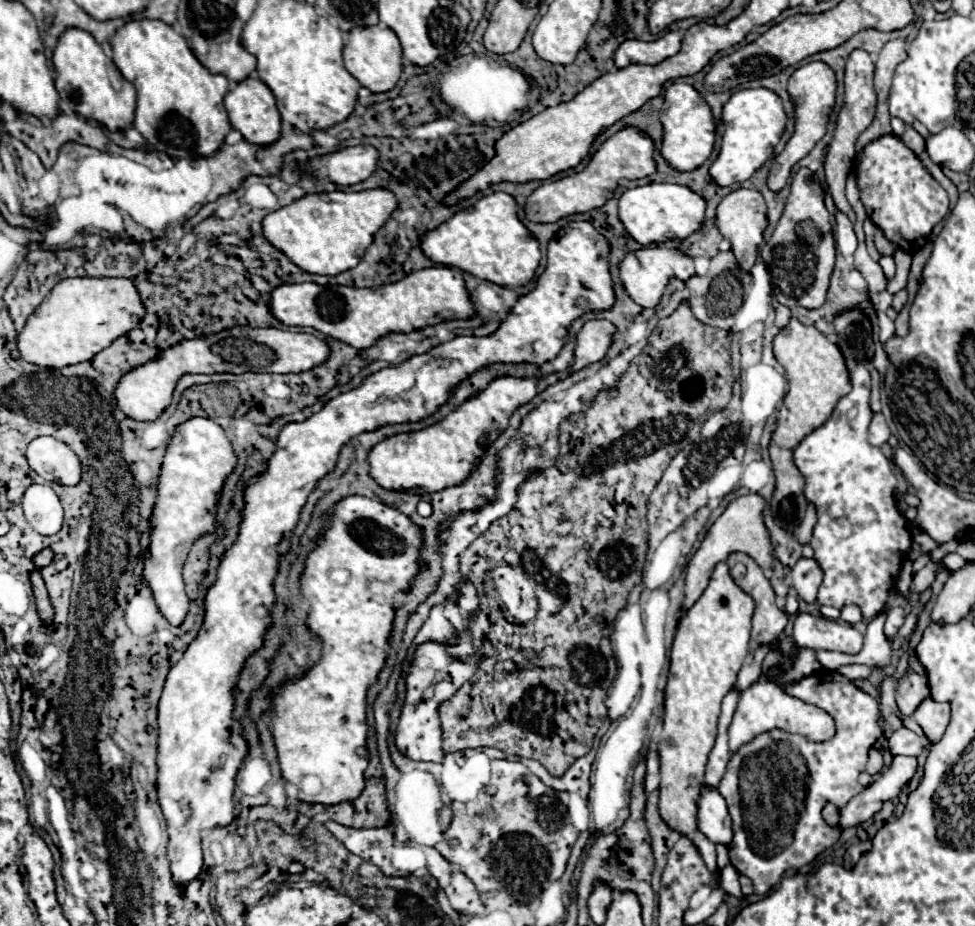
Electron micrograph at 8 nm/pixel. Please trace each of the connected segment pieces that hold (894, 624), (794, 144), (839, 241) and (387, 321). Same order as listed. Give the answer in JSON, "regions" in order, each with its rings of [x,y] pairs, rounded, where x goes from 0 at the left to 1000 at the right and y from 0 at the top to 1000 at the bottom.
{"regions":[[[[915,656],[911,660],[911,668],[909,668],[909,675],[907,675],[907,684],[909,688],[917,688],[921,684],[921,679],[925,677],[927,673],[927,658],[925,656]]],[[[843,66],[827,68],[827,70],[818,72],[812,79],[812,83],[808,85],[808,100],[810,100],[814,116],[816,116],[816,135],[814,135],[814,146],[806,154],[804,163],[800,167],[796,167],[794,174],[792,174],[792,180],[790,180],[790,187],[788,187],[788,204],[790,206],[800,206],[806,200],[810,185],[812,185],[812,178],[818,176],[823,170],[827,170],[831,165],[831,161],[847,144],[847,133],[849,133],[849,126],[851,126],[855,109],[857,109],[855,77]]],[[[862,228],[857,230],[857,239],[855,239],[855,258],[857,258],[857,269],[870,280],[876,275],[878,271],[878,254],[874,247],[874,239],[864,232]]],[[[441,288],[433,293],[425,293],[406,306],[398,306],[384,312],[365,312],[353,308],[326,308],[326,306],[302,306],[302,308],[285,308],[277,319],[277,338],[281,344],[295,353],[320,353],[336,364],[343,364],[351,370],[357,370],[365,377],[377,377],[386,370],[388,364],[410,357],[421,360],[425,355],[445,351],[457,344],[480,344],[486,334],[482,319],[476,310],[474,297],[466,295],[462,288]]]]}

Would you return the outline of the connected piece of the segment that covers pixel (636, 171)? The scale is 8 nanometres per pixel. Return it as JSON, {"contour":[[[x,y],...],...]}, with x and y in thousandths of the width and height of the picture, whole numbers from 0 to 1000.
{"contour":[[[642,137],[634,141],[632,146],[628,146],[617,154],[617,159],[607,167],[605,176],[597,185],[576,191],[568,198],[558,198],[550,206],[546,206],[537,224],[539,237],[548,241],[568,241],[574,234],[587,230],[601,230],[617,224],[628,213],[636,193],[656,193],[673,185],[669,165],[671,165],[671,154],[663,144],[650,137]]]}

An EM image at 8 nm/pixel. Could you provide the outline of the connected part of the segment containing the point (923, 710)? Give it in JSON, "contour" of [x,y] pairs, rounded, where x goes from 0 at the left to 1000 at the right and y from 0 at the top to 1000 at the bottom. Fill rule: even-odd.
{"contour":[[[952,751],[937,768],[937,779],[948,787],[954,802],[962,802],[974,779],[974,759],[962,759]]]}

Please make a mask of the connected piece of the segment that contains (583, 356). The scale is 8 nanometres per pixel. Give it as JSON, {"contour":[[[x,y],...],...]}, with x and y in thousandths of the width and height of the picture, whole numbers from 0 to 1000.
{"contour":[[[605,344],[597,351],[591,364],[589,377],[589,392],[583,401],[593,401],[609,390],[615,390],[622,383],[622,377],[628,368],[630,351],[619,344]]]}

